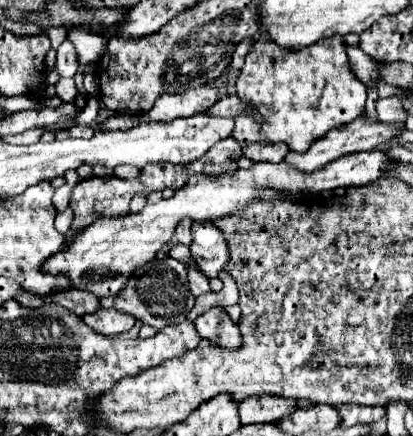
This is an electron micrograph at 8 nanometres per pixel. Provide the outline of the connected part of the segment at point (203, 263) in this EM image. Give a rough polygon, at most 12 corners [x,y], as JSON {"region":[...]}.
{"region":[[193,222],[189,250],[207,278],[229,264],[221,230]]}

